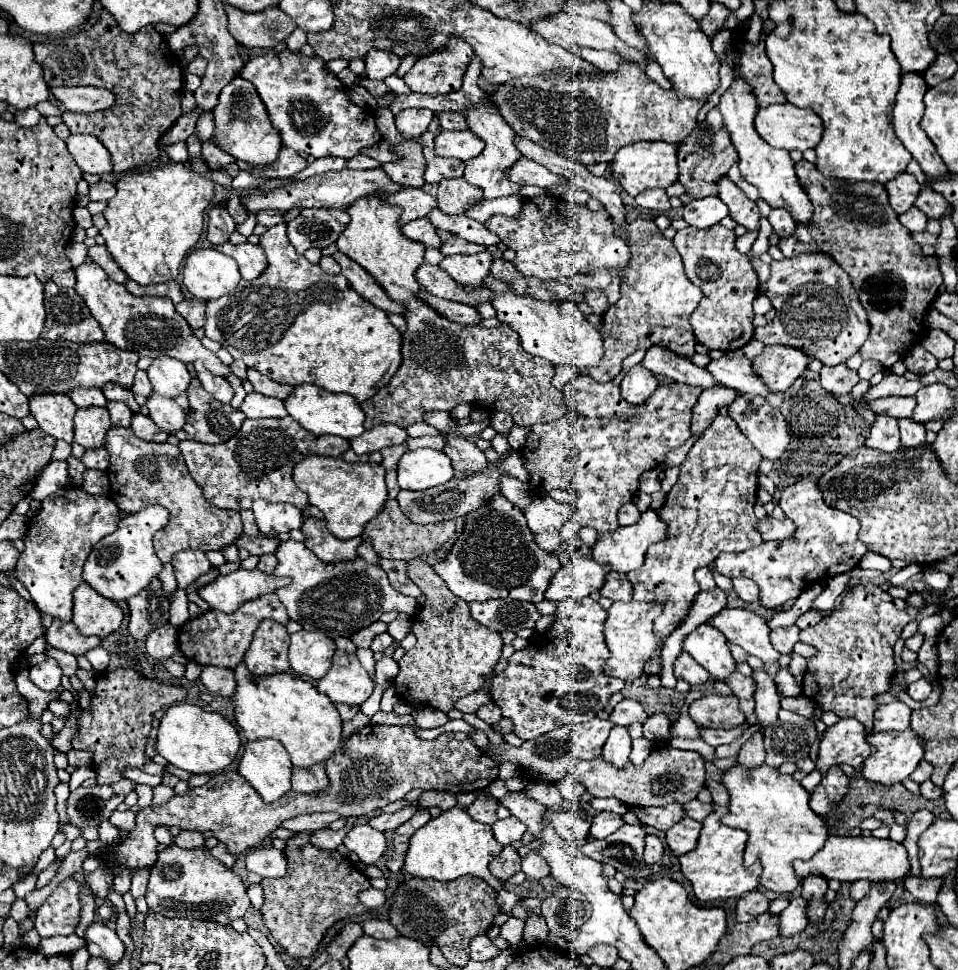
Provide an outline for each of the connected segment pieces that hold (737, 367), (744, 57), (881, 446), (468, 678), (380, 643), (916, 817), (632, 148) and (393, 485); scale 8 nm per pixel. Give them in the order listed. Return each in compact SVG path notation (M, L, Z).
M722 356L718 360L712 360L706 370L714 376L714 380L722 386L740 390L740 392L754 392L760 394L764 398L768 398L768 402L772 402L772 406L780 406L784 400L784 394L768 394L768 390L764 390L764 384L752 374L752 364L746 356L740 358L730 358L730 356Z
M766 36L760 38L758 46L756 44L738 46L742 50L738 70L742 72L744 82L750 84L760 106L780 104L786 100L784 92L778 88L778 84L772 78L772 64L764 52L764 40L766 40Z
M876 416L876 424L870 430L870 436L864 442L866 448L874 448L880 452L896 452L900 450L900 432L898 432L898 422L894 418L884 418Z
M414 558L408 562L408 578L422 590L422 594L426 596L426 602L420 606L420 610L412 616L412 634L416 636L416 646L410 648L404 658L400 660L400 674L394 680L394 686L398 690L398 696L412 704L412 706L432 706L436 710L442 712L450 712L456 704L456 700L460 700L462 696L476 692L480 688L486 686L498 658L502 652L502 638L498 632L488 630L484 626L480 626L468 612L468 604L460 598L456 598L448 586L444 586L444 582L440 582L440 578L436 578L436 572L432 570L432 566L428 562L424 562L422 558Z
M388 632L378 634L378 636L372 640L370 650L372 650L372 652L382 652L382 650L384 650L384 648L388 648L392 642L394 642L394 638L392 638Z
M918 810L918 812L914 812L914 814L912 814L912 820L908 822L908 836L906 836L906 840L904 840L904 846L906 846L908 856L910 856L911 876L921 876L916 842L918 842L918 838L920 838L920 834L922 834L932 822L934 822L934 816L932 816L932 812L928 812L928 810Z
M638 142L620 148L612 160L614 178L622 184L622 188L634 198L648 188L668 188L678 180L678 160L676 146L668 142Z
M404 444L392 446L392 448L384 448L382 454L382 466L386 468L386 486L388 486L388 498L396 498L396 494L400 492L398 482L396 482L396 464L400 460L400 456L406 452Z

